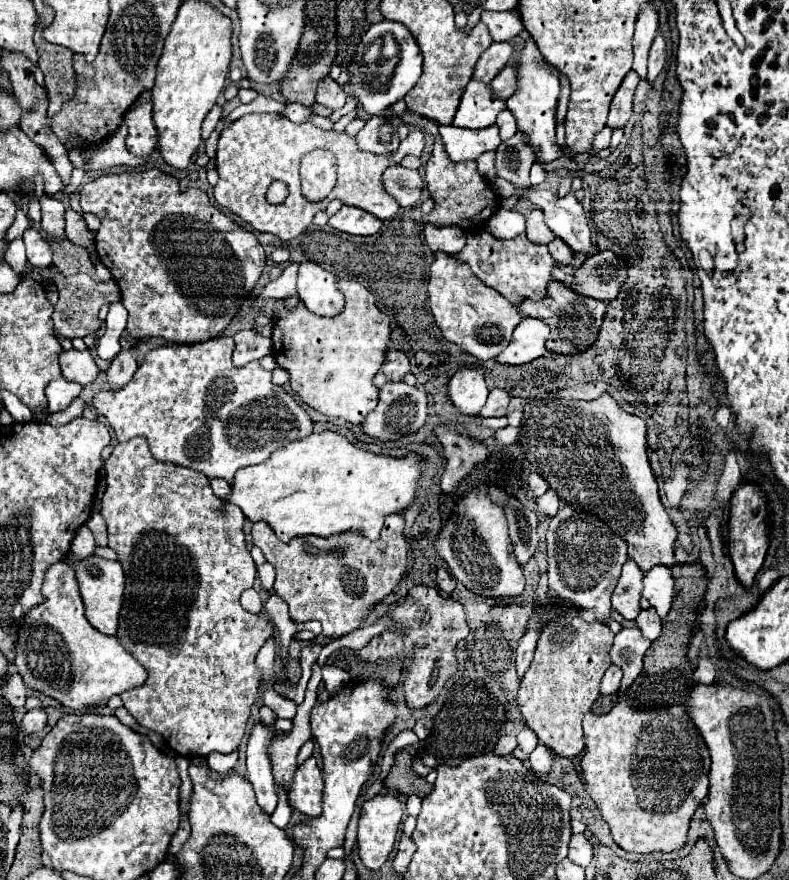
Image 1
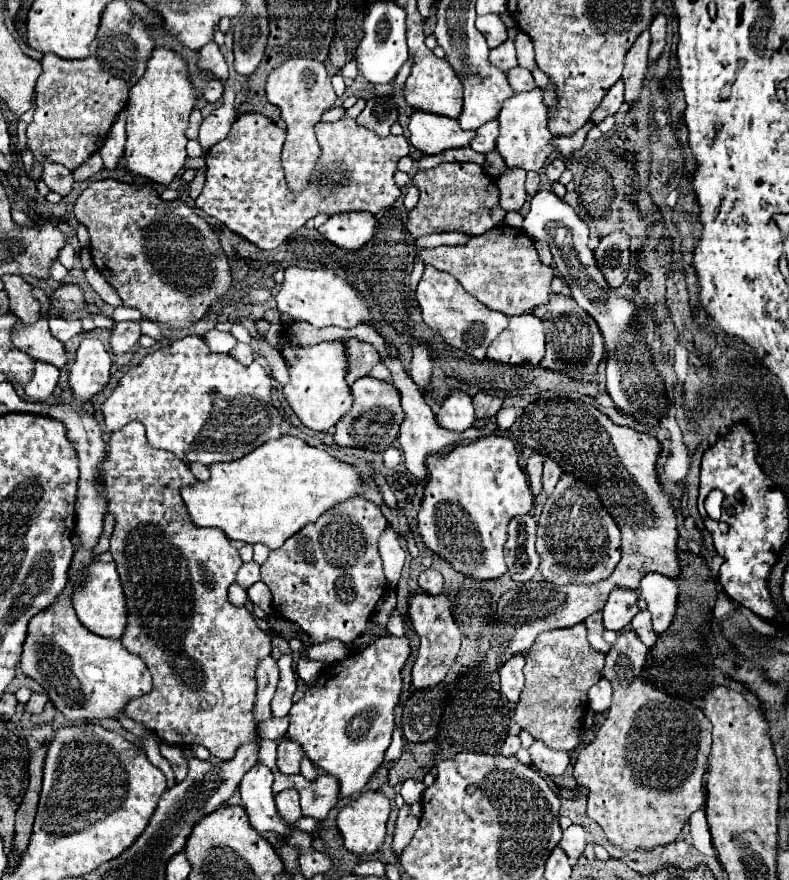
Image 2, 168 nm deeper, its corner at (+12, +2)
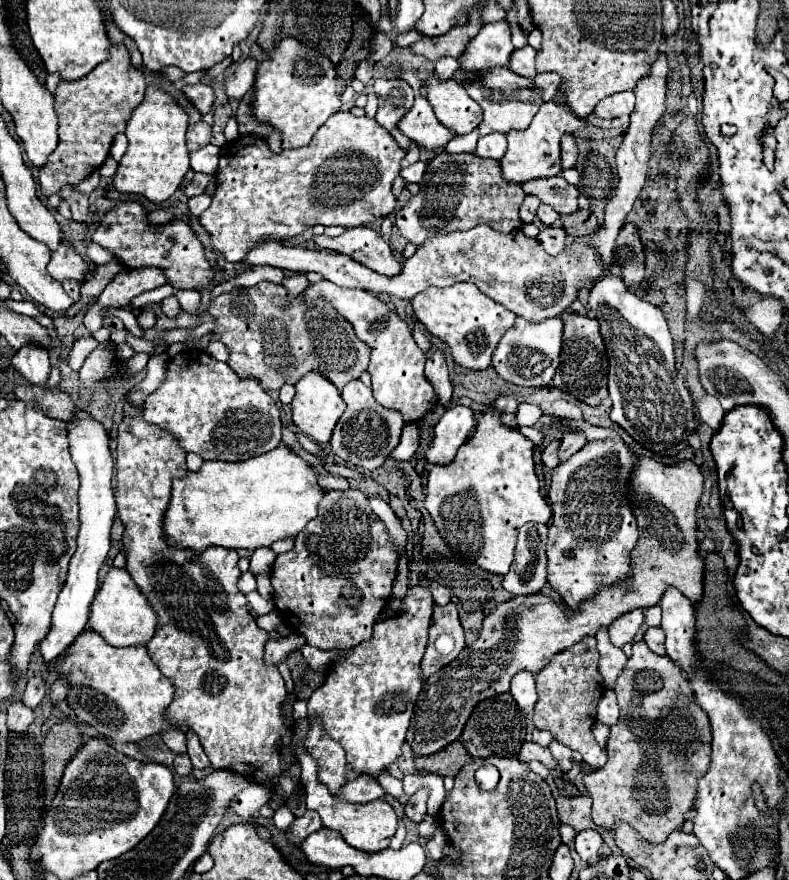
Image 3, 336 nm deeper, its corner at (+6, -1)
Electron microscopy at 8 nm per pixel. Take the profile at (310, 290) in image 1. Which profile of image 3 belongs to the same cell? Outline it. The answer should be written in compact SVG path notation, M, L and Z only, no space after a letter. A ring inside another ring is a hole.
M321 280L307 288L307 300L313 298L323 298L331 302L333 308L353 324L357 338L371 348L373 360L369 362L367 372L371 374L373 396L381 406L401 412L405 424L419 422L427 412L437 406L437 394L423 372L427 360L425 354L415 344L409 324L401 316L397 316L383 300L379 300L379 296L367 290L343 288L329 280Z

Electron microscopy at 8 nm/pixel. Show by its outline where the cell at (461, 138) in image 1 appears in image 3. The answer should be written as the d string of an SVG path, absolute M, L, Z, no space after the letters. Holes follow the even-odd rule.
M408 71L399 72L398 77L404 79L413 88L415 101L411 106L411 110L403 116L403 120L399 120L397 128L407 138L411 138L415 144L425 146L427 150L443 148L449 140L455 138L455 134L437 120L431 104L421 94L422 79L416 73Z

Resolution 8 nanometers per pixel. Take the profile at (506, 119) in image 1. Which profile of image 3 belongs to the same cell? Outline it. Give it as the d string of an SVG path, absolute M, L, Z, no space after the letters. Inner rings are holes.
M499 132L481 136L475 150L479 158L491 158L491 160L501 160L505 152L507 152L507 138L505 134L499 134Z

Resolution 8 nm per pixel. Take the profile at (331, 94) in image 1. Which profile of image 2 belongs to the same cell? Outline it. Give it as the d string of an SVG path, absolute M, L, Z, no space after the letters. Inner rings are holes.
M289 59L279 69L271 71L267 79L267 99L281 107L281 117L287 123L287 139L283 145L283 169L287 185L293 191L301 191L309 187L309 181L313 177L315 165L321 157L321 145L317 145L313 125L319 123L325 109L331 109L337 95L331 87L329 75L325 71L325 65L313 59Z

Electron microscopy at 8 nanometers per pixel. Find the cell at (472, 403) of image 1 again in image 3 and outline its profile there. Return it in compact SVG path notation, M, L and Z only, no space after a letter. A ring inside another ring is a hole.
M455 406L443 414L435 426L433 442L425 452L427 464L447 466L453 462L459 446L469 438L475 426L475 416L467 406Z

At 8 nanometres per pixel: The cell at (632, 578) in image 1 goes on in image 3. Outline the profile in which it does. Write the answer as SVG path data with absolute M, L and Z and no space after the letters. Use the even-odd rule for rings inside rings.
M633 610L617 618L609 628L609 638L617 648L623 648L625 644L633 642L635 634L639 632L643 624L643 610Z

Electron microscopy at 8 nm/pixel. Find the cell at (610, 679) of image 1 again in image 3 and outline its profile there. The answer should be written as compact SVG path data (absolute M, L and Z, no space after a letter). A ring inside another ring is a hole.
M605 690L605 694L601 696L601 700L597 704L597 720L603 722L605 726L615 726L617 724L619 706L617 706L613 690Z

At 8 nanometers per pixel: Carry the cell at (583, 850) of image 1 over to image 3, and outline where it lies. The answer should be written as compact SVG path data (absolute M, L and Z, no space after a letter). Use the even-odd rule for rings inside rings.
M583 830L575 836L575 850L585 862L597 858L601 852L601 846L603 846L603 838L595 830Z

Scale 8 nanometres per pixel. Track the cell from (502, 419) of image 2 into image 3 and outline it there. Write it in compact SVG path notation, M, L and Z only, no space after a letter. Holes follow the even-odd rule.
M521 404L517 410L517 424L519 426L535 426L543 416L541 408L535 404Z

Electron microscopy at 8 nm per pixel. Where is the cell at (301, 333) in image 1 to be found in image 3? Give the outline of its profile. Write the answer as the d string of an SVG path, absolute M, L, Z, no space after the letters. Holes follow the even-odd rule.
M309 372L307 376L303 376L297 386L295 386L295 398L293 398L293 404L291 404L291 418L293 418L293 424L309 438L313 438L315 442L323 444L323 442L329 442L331 438L331 432L337 424L337 420L341 418L341 414L345 412L345 404L343 404L343 398L339 394L339 390L323 376L319 376L319 372Z

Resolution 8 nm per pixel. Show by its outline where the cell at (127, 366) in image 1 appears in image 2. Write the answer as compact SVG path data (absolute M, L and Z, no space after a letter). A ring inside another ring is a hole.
M117 323L109 339L111 353L117 357L129 353L129 349L137 343L139 335L141 335L141 329L137 323Z

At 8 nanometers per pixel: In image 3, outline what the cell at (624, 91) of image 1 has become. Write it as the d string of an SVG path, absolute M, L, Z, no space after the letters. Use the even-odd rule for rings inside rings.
M619 92L603 98L595 106L595 114L599 118L621 118L621 116L629 116L633 112L633 106L635 106L635 94Z

